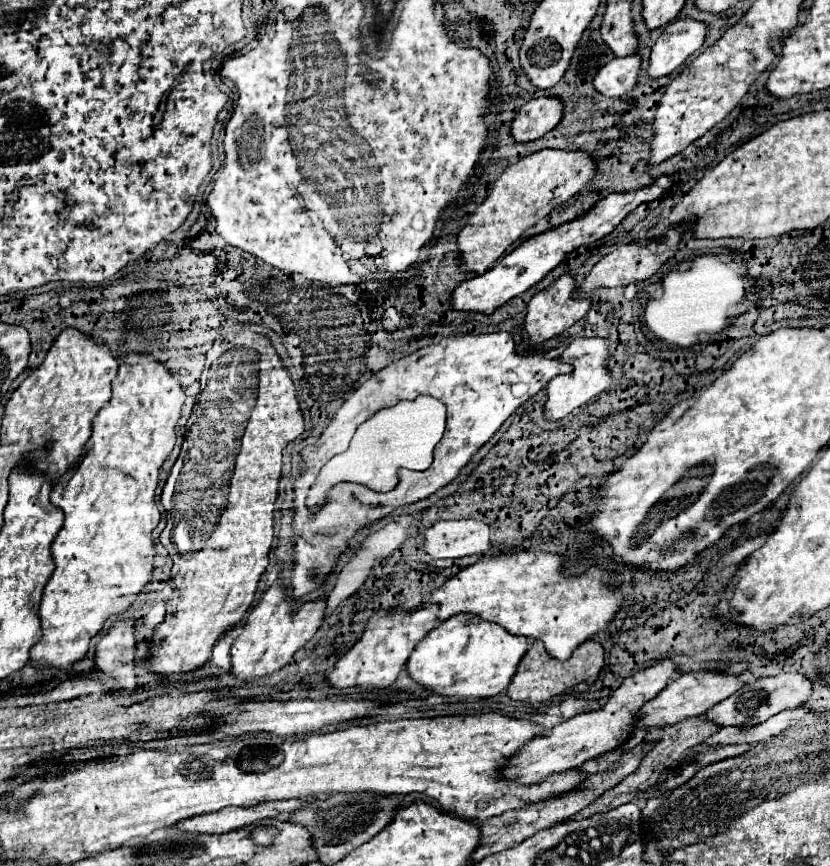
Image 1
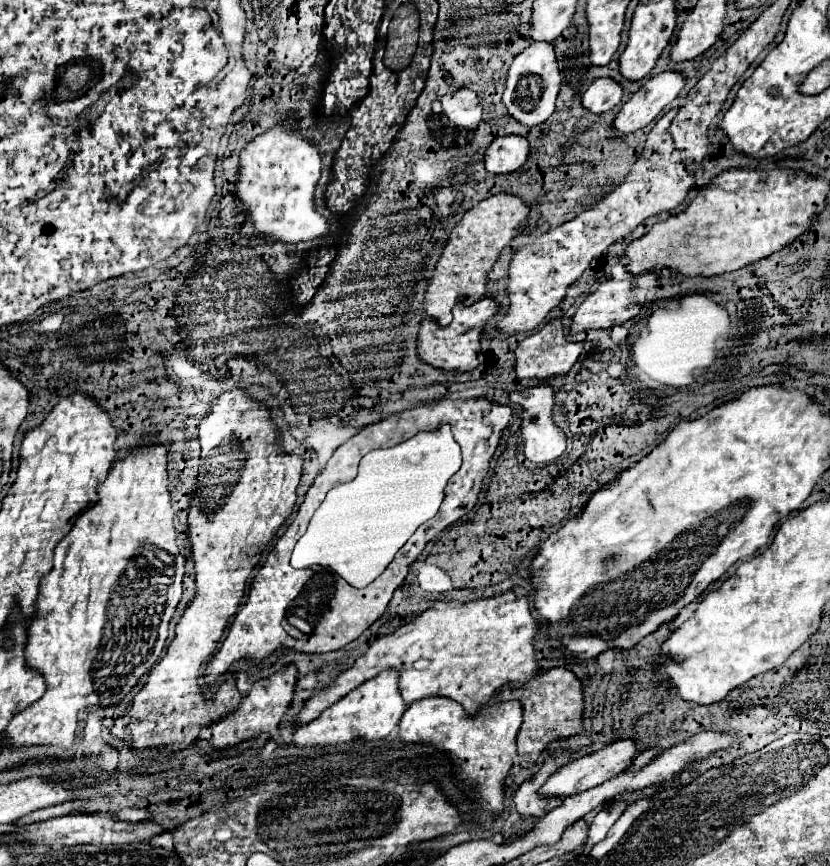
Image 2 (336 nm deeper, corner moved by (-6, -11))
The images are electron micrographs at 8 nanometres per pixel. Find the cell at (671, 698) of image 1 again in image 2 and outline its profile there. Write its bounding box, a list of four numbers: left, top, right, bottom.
[541,738,639,796]

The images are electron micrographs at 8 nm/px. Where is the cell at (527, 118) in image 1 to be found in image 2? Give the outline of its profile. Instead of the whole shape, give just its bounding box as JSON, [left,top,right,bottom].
[485,136,529,174]

